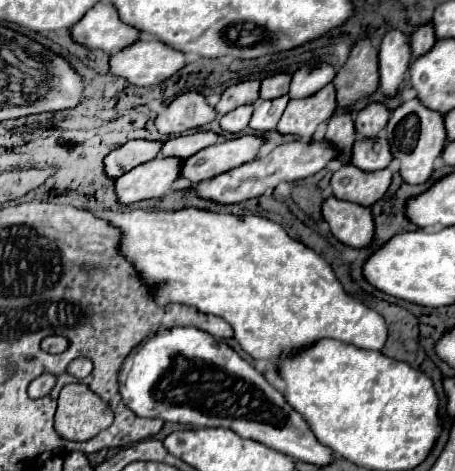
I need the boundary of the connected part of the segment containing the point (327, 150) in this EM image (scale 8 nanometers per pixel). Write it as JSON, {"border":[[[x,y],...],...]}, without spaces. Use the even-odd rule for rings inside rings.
{"border":[[[290,141],[280,147],[276,147],[268,157],[264,159],[254,159],[250,163],[244,163],[236,169],[230,169],[222,175],[216,175],[208,181],[200,181],[192,185],[196,195],[200,199],[208,199],[214,203],[222,205],[232,205],[232,203],[242,203],[254,197],[264,195],[268,189],[274,189],[282,181],[300,181],[306,179],[320,169],[324,169],[332,159],[336,159],[334,147],[330,147],[326,141],[312,141],[312,143],[302,143],[302,141]]]}

